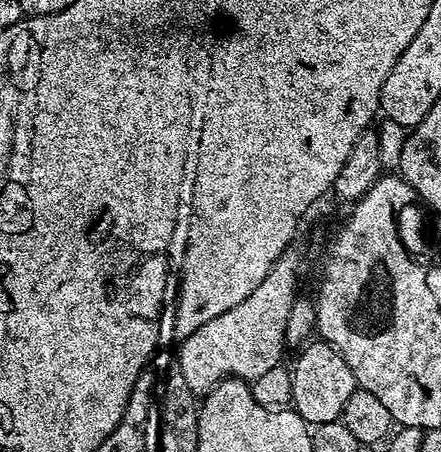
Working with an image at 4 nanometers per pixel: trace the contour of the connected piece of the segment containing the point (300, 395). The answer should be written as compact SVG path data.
M320 339L310 340L298 353L301 354L298 355L297 362L291 365L292 408L296 409L299 416L311 427L338 420L347 399L351 399L351 395L359 388L355 375L351 375L351 367L347 367L347 359L343 359L343 355L335 351L335 347Z

